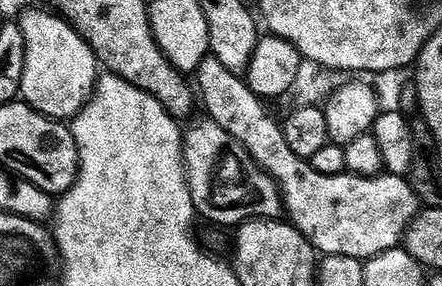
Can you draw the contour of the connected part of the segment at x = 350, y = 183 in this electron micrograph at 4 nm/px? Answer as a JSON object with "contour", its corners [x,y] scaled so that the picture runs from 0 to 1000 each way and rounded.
{"contour":[[[477,199],[462,206],[457,227],[439,255],[439,276],[452,301],[448,346],[462,357],[468,413],[480,416],[529,483],[543,497],[563,549],[618,629],[640,699],[640,734],[663,794],[681,811],[706,850],[726,895],[771,892],[774,899],[801,899],[817,913],[848,902],[887,867],[907,860],[914,811],[932,783],[955,713],[943,696],[937,657],[921,622],[903,612],[862,605],[855,612],[801,612],[781,605],[774,612],[731,612],[708,591],[704,566],[674,535],[656,524],[647,507],[640,441],[624,430],[606,406],[600,364],[572,318],[561,308],[559,287],[536,252],[511,241],[502,213]]]}

